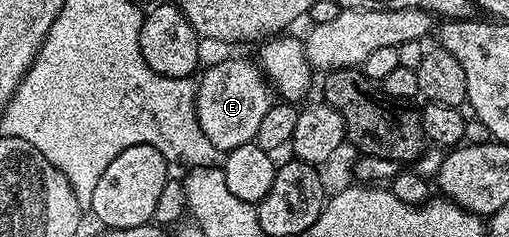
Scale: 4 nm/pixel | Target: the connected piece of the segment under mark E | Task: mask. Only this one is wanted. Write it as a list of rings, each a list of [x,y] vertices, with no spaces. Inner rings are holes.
[[[227,58],[224,62],[215,62],[207,71],[203,74],[203,79],[198,79],[197,89],[195,91],[195,115],[197,120],[201,124],[201,132],[205,132],[205,136],[210,140],[211,143],[215,145],[218,150],[229,151],[233,148],[237,148],[241,144],[246,142],[255,141],[257,136],[257,130],[260,127],[261,120],[265,117],[265,112],[268,112],[273,103],[273,87],[270,82],[267,81],[262,70],[259,69],[258,65],[254,61],[246,62],[243,58]]]

